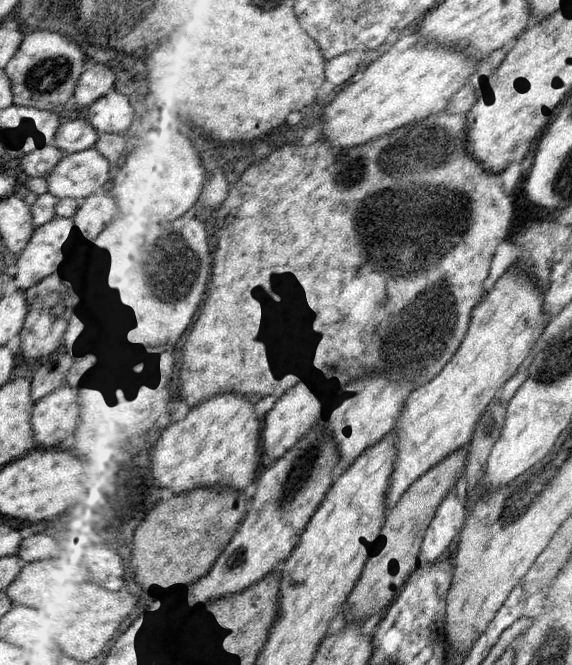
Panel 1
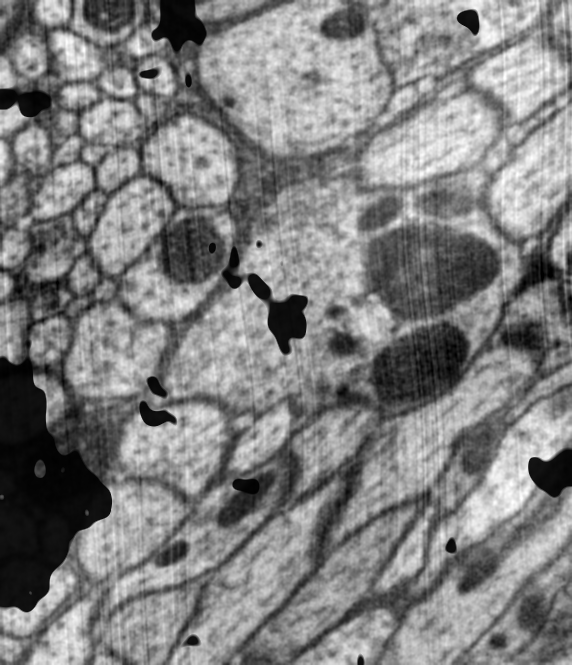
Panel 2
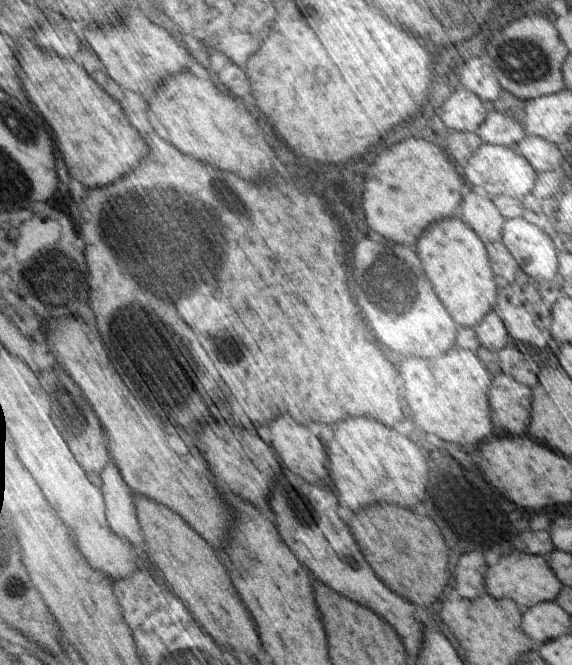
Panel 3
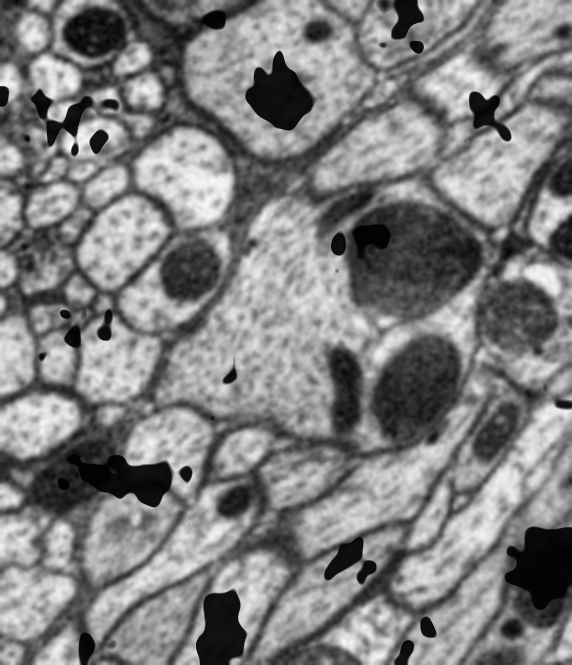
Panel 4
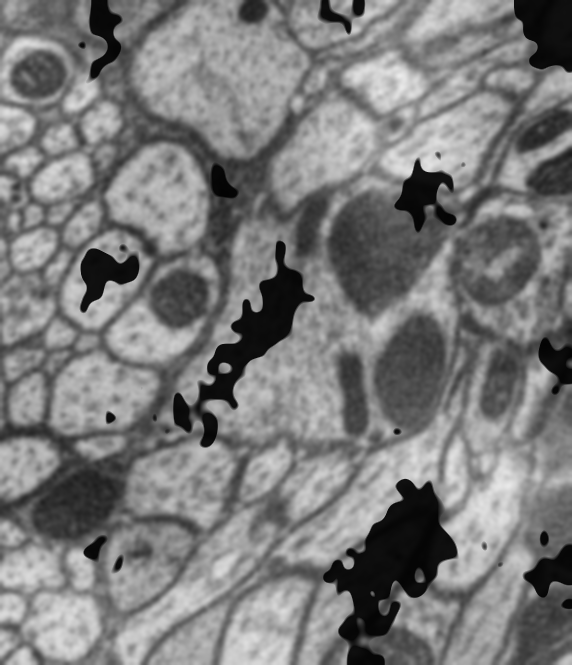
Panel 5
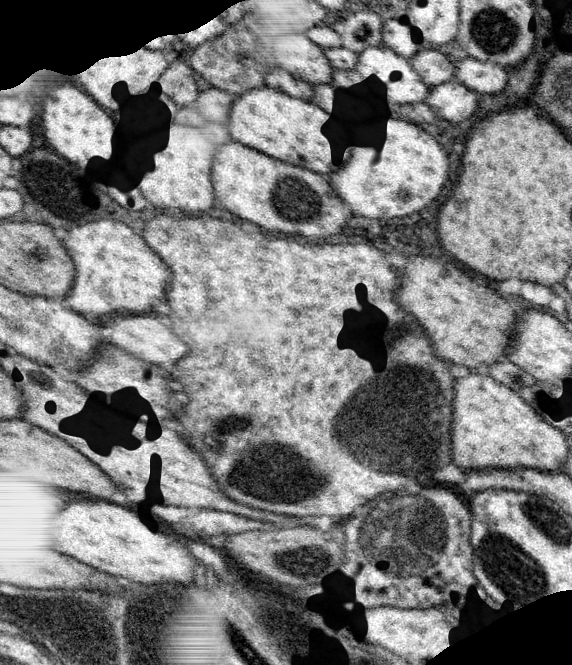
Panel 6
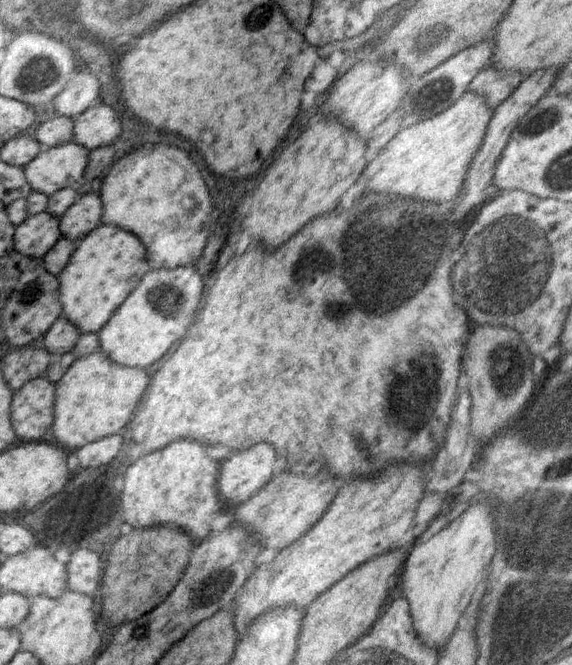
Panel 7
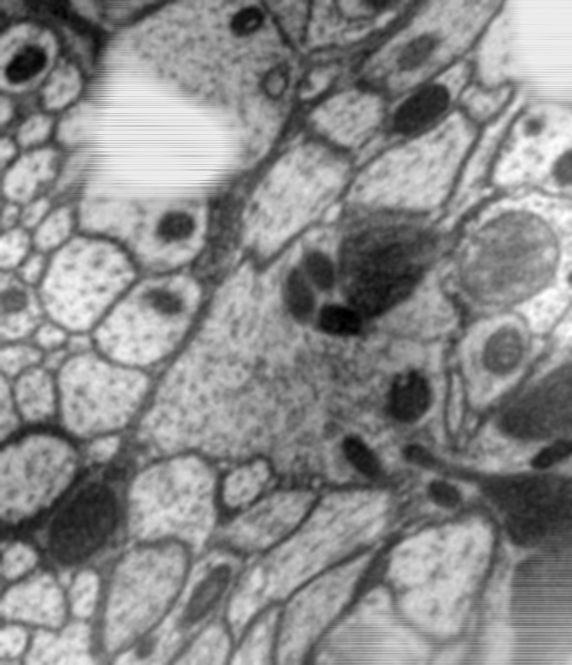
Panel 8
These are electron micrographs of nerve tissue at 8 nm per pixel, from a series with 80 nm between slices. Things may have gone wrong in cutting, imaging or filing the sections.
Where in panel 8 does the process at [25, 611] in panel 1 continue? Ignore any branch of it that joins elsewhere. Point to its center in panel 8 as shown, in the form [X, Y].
[11, 641]

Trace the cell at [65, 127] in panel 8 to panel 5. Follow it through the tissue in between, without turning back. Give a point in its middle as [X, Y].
[102, 123]

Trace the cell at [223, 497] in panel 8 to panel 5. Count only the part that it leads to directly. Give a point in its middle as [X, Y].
[264, 471]

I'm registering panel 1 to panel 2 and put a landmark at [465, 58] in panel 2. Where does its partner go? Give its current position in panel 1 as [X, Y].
[390, 28]

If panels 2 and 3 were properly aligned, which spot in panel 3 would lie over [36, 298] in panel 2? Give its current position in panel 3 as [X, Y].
[527, 361]

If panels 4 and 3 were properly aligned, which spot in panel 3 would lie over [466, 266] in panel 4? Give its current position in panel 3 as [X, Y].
[113, 235]

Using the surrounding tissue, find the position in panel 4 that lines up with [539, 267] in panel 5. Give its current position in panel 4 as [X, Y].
[556, 333]

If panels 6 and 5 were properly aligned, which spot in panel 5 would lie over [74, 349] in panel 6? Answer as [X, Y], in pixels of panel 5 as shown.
[248, 537]

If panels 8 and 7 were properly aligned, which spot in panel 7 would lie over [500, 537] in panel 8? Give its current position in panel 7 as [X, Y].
[488, 556]

